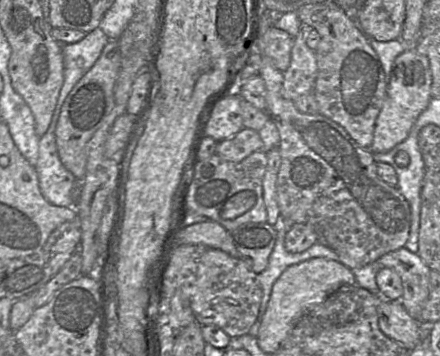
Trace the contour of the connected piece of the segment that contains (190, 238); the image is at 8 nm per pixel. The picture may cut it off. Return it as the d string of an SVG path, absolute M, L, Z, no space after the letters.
M206 221L183 227L176 235L176 246L203 244L240 258L233 237L222 225Z

